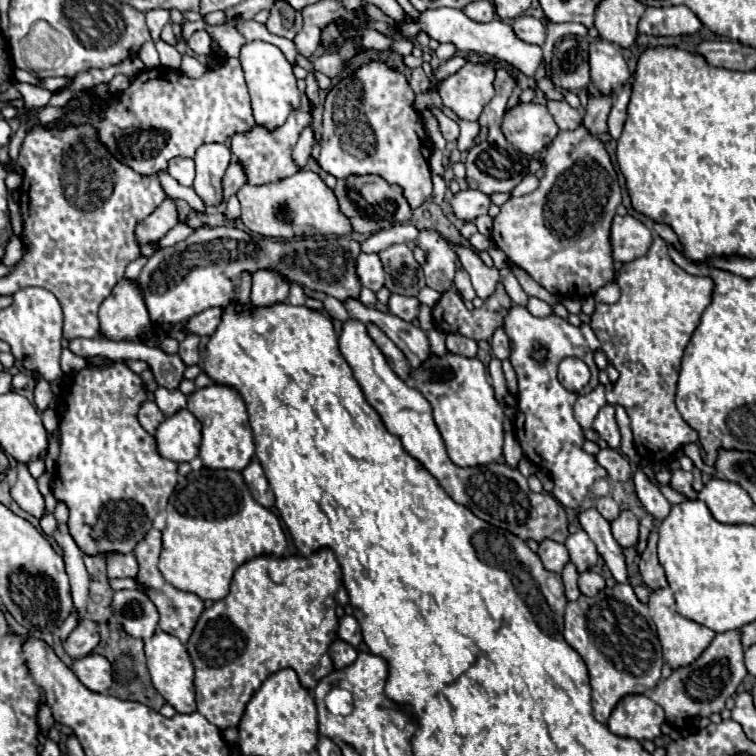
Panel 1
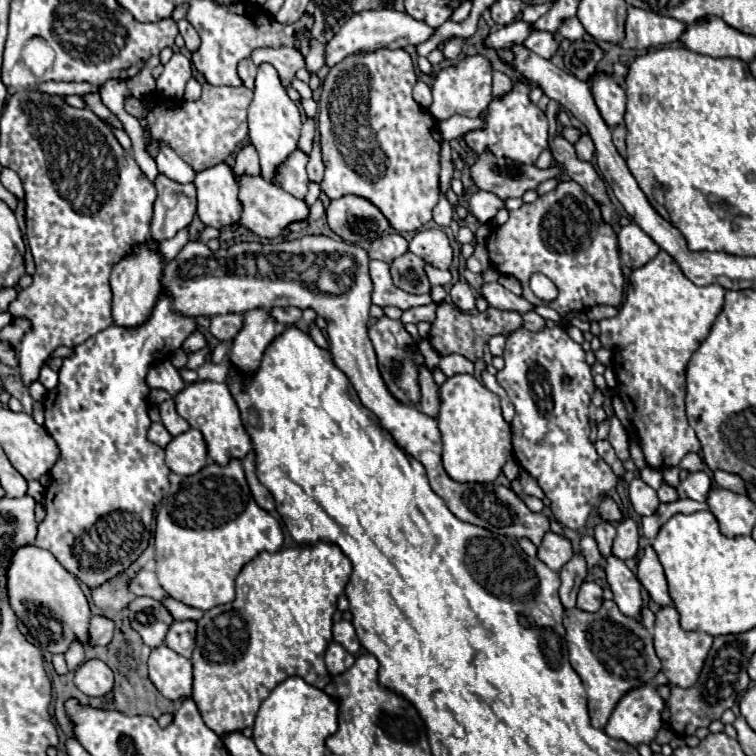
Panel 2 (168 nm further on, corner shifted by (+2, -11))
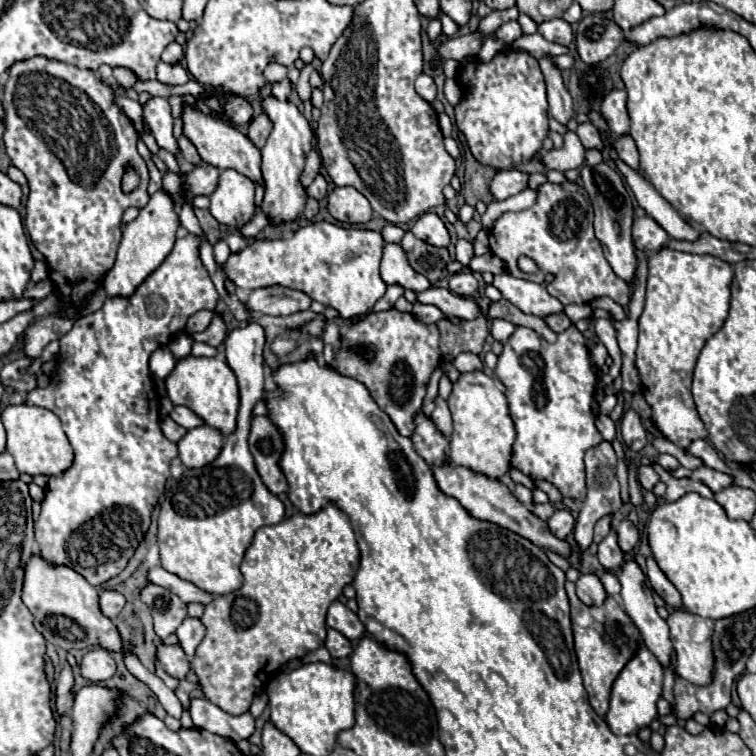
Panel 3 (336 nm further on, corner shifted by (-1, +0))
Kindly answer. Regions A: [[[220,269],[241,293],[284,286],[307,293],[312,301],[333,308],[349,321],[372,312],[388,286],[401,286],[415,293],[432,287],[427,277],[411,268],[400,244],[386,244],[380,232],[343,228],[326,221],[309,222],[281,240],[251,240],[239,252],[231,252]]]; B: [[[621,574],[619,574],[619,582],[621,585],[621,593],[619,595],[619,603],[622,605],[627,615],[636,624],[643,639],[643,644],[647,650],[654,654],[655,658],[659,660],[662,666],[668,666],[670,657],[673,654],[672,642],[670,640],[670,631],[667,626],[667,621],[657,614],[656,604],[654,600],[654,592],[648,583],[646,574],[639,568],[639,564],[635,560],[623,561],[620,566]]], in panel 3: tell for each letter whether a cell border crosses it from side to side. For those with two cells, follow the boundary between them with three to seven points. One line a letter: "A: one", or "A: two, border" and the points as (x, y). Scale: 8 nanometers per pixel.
A: two, border (385, 243), (380, 257), (379, 275), (387, 286)
B: one

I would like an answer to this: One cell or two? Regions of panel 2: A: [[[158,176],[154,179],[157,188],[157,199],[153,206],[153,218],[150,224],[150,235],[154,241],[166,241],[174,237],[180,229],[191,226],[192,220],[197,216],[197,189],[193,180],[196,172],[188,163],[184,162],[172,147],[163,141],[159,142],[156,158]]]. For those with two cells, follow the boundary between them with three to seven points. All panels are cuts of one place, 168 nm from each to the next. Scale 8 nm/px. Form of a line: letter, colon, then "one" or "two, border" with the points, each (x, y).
A: two, border (158, 172), (167, 175), (177, 182), (192, 182)

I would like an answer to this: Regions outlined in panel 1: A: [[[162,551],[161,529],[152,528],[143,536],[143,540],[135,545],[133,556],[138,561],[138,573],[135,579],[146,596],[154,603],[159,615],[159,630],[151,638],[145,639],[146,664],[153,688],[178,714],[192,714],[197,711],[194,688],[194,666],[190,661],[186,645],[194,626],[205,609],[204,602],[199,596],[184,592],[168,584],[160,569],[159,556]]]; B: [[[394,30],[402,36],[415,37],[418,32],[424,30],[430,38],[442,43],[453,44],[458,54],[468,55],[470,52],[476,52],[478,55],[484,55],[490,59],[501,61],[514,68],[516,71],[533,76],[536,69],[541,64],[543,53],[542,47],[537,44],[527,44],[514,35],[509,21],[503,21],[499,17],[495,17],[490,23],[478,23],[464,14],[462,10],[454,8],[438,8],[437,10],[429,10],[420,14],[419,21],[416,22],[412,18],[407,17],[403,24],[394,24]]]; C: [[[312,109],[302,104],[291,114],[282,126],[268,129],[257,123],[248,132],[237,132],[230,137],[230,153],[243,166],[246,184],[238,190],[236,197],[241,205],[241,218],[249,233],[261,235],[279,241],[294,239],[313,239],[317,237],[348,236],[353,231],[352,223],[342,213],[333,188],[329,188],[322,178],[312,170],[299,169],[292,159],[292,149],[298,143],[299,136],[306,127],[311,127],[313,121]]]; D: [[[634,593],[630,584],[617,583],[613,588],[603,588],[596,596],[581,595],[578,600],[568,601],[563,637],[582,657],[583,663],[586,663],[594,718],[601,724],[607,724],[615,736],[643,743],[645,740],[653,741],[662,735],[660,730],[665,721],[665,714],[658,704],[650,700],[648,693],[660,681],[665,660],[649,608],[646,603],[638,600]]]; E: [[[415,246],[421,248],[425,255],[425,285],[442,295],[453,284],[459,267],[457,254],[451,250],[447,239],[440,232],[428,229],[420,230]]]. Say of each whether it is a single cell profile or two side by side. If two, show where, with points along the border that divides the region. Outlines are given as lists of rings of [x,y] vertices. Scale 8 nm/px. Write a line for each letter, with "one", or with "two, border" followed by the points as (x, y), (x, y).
A: two, border (159, 629), (161, 628), (167, 633), (171, 633), (184, 645)
B: one
C: two, border (298, 168), (292, 175), (276, 181), (261, 185), (246, 184)
D: two, border (647, 694), (626, 695), (611, 712), (606, 721), (607, 723)
E: one

